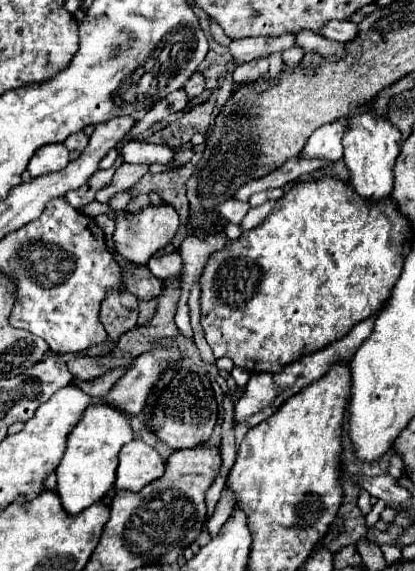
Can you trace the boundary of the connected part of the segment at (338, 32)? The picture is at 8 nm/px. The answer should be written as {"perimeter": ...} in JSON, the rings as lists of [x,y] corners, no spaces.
{"perimeter":[[[352,21],[328,23],[328,27],[324,27],[324,37],[338,43],[352,43],[356,35],[358,35],[358,25]]]}

